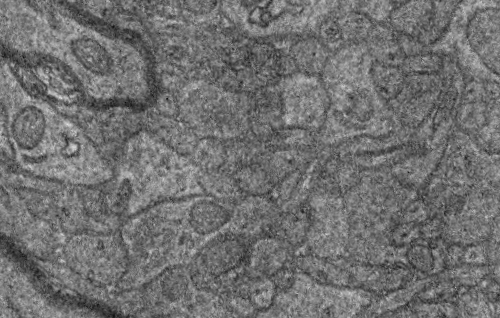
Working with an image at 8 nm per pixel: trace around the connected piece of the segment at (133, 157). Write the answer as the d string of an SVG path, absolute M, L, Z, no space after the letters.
M145 127L124 141L122 157L113 167L114 177L97 188L102 192L118 192L126 198L124 219L161 201L206 194L198 181L202 168L192 157L178 153Z

